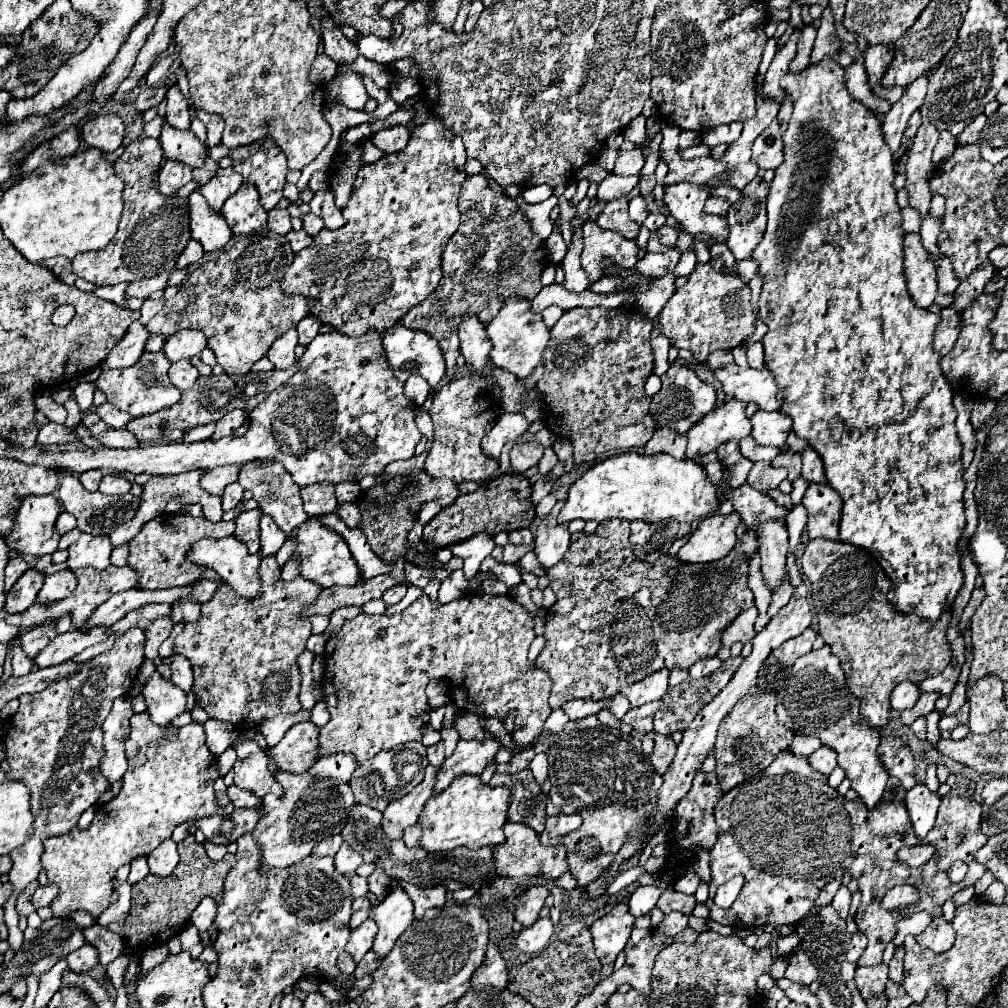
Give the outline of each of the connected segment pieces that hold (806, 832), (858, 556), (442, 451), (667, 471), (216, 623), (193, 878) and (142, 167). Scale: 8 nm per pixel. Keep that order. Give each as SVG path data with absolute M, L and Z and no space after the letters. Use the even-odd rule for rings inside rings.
M791 751L781 753L781 757L777 757L777 761L773 761L773 765L769 765L769 769L765 769L765 773L761 773L759 777L743 781L741 785L733 787L729 793L725 793L715 807L715 821L719 827L719 839L717 839L717 845L713 845L713 849L709 851L713 883L709 885L709 899L707 899L707 907L711 909L713 921L719 921L733 929L737 929L737 927L755 929L755 927L763 927L767 923L797 925L809 913L809 909L813 907L813 901L817 899L817 893L823 889L825 883L829 883L829 879L851 873L851 877L857 879L859 891L863 895L861 905L855 915L855 921L857 921L859 931L863 931L869 939L869 945L867 945L863 957L857 961L857 965L865 965L865 967L881 963L883 949L889 941L893 941L895 925L899 919L903 919L901 909L887 911L881 907L881 899L889 889L893 889L895 885L907 883L921 891L923 897L919 901L919 911L927 911L933 917L933 921L923 933L917 935L917 943L931 951L941 953L941 951L951 949L953 941L955 941L955 929L949 921L943 919L941 905L945 903L947 897L953 897L959 889L973 885L987 871L973 857L975 851L981 845L985 845L985 841L987 841L987 837L981 833L981 805L977 801L967 799L967 797L951 797L951 795L943 797L935 827L931 829L931 833L925 839L919 839L913 833L913 825L909 821L909 813L907 813L903 801L897 801L897 807L895 807L895 803L881 801L875 809L869 811L861 799L847 801L845 797L841 797L835 789L831 789L827 785L827 777L821 777L821 773L813 773L813 767L809 765L807 757L793 755ZM961 833L965 835L965 839L959 843ZM913 843L915 845L927 843L937 849L937 853L931 857L931 861L917 869L903 865L897 859L897 851L901 847L913 845ZM955 859L963 859L969 865L969 871L961 883L951 883L947 877L947 869ZM735 875L743 875L745 885L743 885L737 901L729 909L721 909L713 903L715 889L719 885L727 883Z
M811 539L801 557L803 575L811 581L811 595L815 599L815 607L819 613L819 635L831 647L833 655L839 657L841 669L845 671L847 687L851 693L861 699L861 715L869 721L871 727L881 729L889 723L889 695L901 681L921 683L927 677L939 675L951 661L951 647L945 639L945 631L951 621L951 611L945 611L939 621L929 623L921 617L897 613L887 601L889 579L881 565L871 557L869 551L831 539Z
M471 373L465 377L455 377L447 385L443 385L433 399L431 419L435 425L435 437L425 459L425 471L435 479L453 479L461 481L485 481L497 469L499 463L485 455L481 449L481 439L493 429L497 415L501 415L497 399L491 395L489 379L479 373Z
M621 453L593 465L569 487L569 497L557 515L557 521L641 519L647 523L659 523L665 519L675 519L679 523L693 523L719 511L721 501L717 497L717 489L719 485L707 479L707 471L691 459L679 461L661 453L651 457L639 453Z
M275 555L261 559L261 595L259 599L237 597L229 585L221 583L221 589L209 603L201 605L201 617L195 625L187 625L173 641L173 655L189 659L195 685L193 693L199 707L215 707L207 711L211 719L221 719L233 725L255 728L263 719L279 713L295 713L301 709L299 689L301 673L297 667L297 655L305 651L311 637L311 623L301 613L315 603L321 593L321 585L297 577L293 581L281 581ZM229 607L255 607L247 611L231 611Z
M187 835L179 843L179 857L181 857L179 865L169 877L157 877L149 873L143 881L135 883L131 893L131 913L127 923L125 925L113 923L107 927L125 939L127 943L125 951L133 955L137 953L143 955L147 949L163 945L165 941L169 941L173 935L179 935L187 927L191 913L195 911L195 907L201 903L203 897L213 897L215 903L223 899L223 881L231 871L231 867L235 865L235 855L227 853L221 861L211 861L205 849L195 841L195 837Z
M137 139L125 153L113 163L115 175L123 179L123 217L117 235L105 249L87 251L73 259L73 271L77 277L93 285L117 285L141 281L157 275L159 271L175 269L175 263L191 239L189 231L189 203L175 193L159 193L157 173L163 165L163 153L159 139Z

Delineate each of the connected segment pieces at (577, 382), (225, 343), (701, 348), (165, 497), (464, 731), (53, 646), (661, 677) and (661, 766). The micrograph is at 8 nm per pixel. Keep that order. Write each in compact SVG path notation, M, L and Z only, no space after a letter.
M575 307L575 309L567 309L563 313L563 317L553 325L551 329L551 339L549 339L549 345L547 349L543 351L543 365L545 365L545 373L543 377L539 379L537 383L537 391L541 393L543 397L543 405L545 405L545 423L549 427L549 431L557 437L563 437L563 439L569 439L573 443L573 459L575 463L593 463L595 459L599 459L601 455L607 455L611 451L621 451L621 449L639 449L639 447L645 447L647 441L653 437L655 429L657 429L657 423L649 411L649 405L651 405L651 397L645 395L645 381L649 375L653 375L653 351L651 351L651 343L649 343L649 337L651 337L651 329L653 329L653 323L639 313L639 309L625 309L625 307L615 307L615 309L607 309L607 307L593 307L593 309L583 309L583 307Z
M269 229L259 235L237 237L233 245L219 253L219 257L195 267L189 273L187 281L179 285L183 289L179 289L179 293L167 301L165 307L147 323L147 331L169 337L179 329L197 329L205 333L207 347L215 353L217 363L227 375L245 375L255 361L267 355L271 343L277 337L281 337L289 327L295 327L309 313L309 301L305 301L305 297L285 297L281 293L279 285L287 267L291 265L291 259L293 253L287 239Z
M697 263L689 281L675 291L659 315L659 331L677 349L689 349L699 363L715 349L735 349L755 331L751 289L737 277L717 273L709 263Z
M195 469L195 471L181 473L181 475L169 475L169 477L157 475L157 477L151 477L151 479L149 479L149 481L143 485L143 493L141 493L141 497L139 497L139 499L141 499L141 503L139 503L139 509L137 509L135 517L133 517L131 521L127 521L125 525L117 527L117 529L115 529L115 531L109 535L111 543L117 547L117 545L123 545L123 543L131 541L131 539L133 539L133 537L139 533L139 529L141 529L141 527L143 527L147 521L151 521L151 519L155 519L155 517L159 517L159 515L163 515L163 513L165 513L165 505L169 503L169 499L181 501L183 505L187 505L187 503L199 503L203 510L203 517L205 517L205 519L209 519L209 521L213 521L213 523L219 523L219 521L223 519L221 497L209 495L209 493L205 493L205 491L199 487L201 473L203 473L203 471Z
M459 713L455 719L455 729L459 731L461 739L477 739L485 741L485 721L473 713Z
M105 627L105 629L91 629L89 633L81 633L81 631L61 633L41 653L37 653L37 657L33 661L41 669L61 665L61 663L73 659L75 655L79 655L83 649L87 649L87 647L91 647L95 643L101 643L105 639L105 633L109 633L109 627Z
M659 669L659 671L651 673L651 675L647 675L645 679L623 687L621 693L629 699L631 707L641 707L641 705L645 705L649 701L661 699L661 695L667 689L667 677L669 677L669 671Z
M659 733L655 735L655 749L651 753L651 763L659 775L663 775L671 765L675 749L677 743L671 739L671 735L659 735Z

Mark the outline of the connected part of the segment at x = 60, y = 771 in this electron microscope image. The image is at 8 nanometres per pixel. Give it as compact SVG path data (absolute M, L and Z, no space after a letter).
M129 629L113 647L81 665L81 669L67 679L55 681L45 691L35 695L21 695L19 709L3 727L1 739L7 749L11 765L9 779L19 779L29 787L33 835L25 845L13 849L13 869L9 881L13 889L25 889L41 871L43 841L51 835L69 833L79 817L97 803L109 789L107 779L101 775L99 765L105 755L101 725L111 711L115 697L125 695L139 673L145 659L145 633Z

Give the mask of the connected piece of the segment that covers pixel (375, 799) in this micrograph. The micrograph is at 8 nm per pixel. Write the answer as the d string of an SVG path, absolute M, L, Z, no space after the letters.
M407 743L403 751L381 751L373 759L365 761L363 765L357 767L357 773L353 773L353 779L349 781L355 801L361 805L369 805L377 811L385 811L385 807L395 801L405 797L417 783L423 781L427 767L427 755L425 755L425 745L423 743Z

